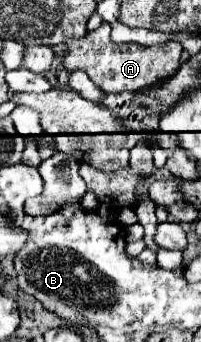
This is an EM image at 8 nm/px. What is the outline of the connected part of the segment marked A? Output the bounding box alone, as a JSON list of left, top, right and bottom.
[64,22,182,92]

